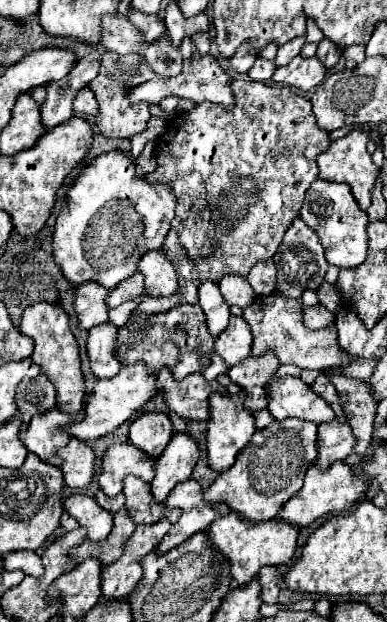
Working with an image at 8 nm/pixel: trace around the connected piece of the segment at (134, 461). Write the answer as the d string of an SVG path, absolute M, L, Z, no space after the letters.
M116 443L104 455L98 485L108 497L116 497L122 491L126 475L136 475L150 483L154 477L154 463L156 459L152 459L152 455L140 451L132 443Z

